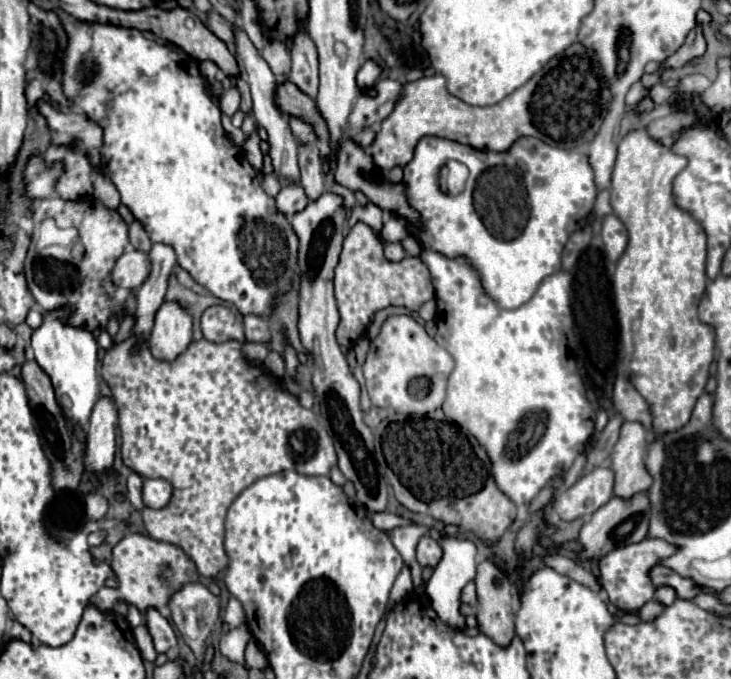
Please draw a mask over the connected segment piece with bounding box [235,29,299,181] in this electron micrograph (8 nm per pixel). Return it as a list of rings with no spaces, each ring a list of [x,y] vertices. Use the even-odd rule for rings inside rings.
[[[235,29],[237,33],[237,41],[235,41],[235,49],[237,55],[241,57],[247,77],[249,77],[249,87],[251,87],[251,97],[253,97],[253,115],[257,119],[257,123],[261,127],[267,129],[269,133],[269,155],[273,159],[273,167],[275,167],[275,175],[285,177],[287,181],[299,181],[299,167],[297,167],[297,141],[295,135],[289,127],[289,119],[287,115],[279,109],[277,105],[277,87],[281,85],[281,81],[277,79],[277,75],[271,71],[271,67],[267,65],[267,61],[261,57],[261,53],[255,49],[255,45],[249,41],[249,37],[245,35],[245,31]]]

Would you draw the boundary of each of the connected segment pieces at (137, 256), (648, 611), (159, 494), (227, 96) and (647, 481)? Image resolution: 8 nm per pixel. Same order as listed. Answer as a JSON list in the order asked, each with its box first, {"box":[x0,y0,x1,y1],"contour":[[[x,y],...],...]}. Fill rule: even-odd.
[{"box":[113,251,151,289],"contour":[[[125,251],[113,269],[113,283],[123,289],[139,289],[149,277],[151,263],[143,251]]]},{"box":[639,599,663,621],"contour":[[[651,599],[651,601],[647,601],[645,605],[643,605],[643,609],[639,609],[639,617],[643,619],[643,621],[653,621],[653,619],[657,619],[661,613],[663,613],[663,605],[657,601],[657,599]]]},{"box":[143,479,173,509],"contour":[[[145,479],[143,481],[143,501],[151,509],[163,509],[169,505],[173,487],[165,479]]]},{"box":[219,87,241,115],"contour":[[[229,87],[221,97],[219,97],[219,107],[225,115],[233,115],[239,109],[239,101],[241,101],[241,93],[237,87]]]},{"box":[611,421,653,497],"contour":[[[625,421],[621,437],[611,453],[611,469],[615,471],[615,495],[631,497],[633,493],[647,491],[653,483],[645,467],[647,433],[637,421]]]}]

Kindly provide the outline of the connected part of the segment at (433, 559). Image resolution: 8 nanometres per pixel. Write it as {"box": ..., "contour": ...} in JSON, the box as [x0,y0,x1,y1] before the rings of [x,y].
{"box":[417,535,441,567],"contour":[[[423,535],[419,539],[419,545],[417,545],[417,561],[421,567],[435,567],[437,561],[441,559],[441,545],[431,537],[431,535]]]}

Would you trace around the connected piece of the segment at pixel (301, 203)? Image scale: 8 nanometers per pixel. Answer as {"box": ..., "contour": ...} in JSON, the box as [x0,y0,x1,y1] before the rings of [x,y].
{"box":[277,183,309,215],"contour":[[[285,183],[277,195],[277,209],[281,209],[281,213],[285,215],[293,215],[305,209],[307,203],[309,203],[309,197],[301,187],[301,183]]]}

